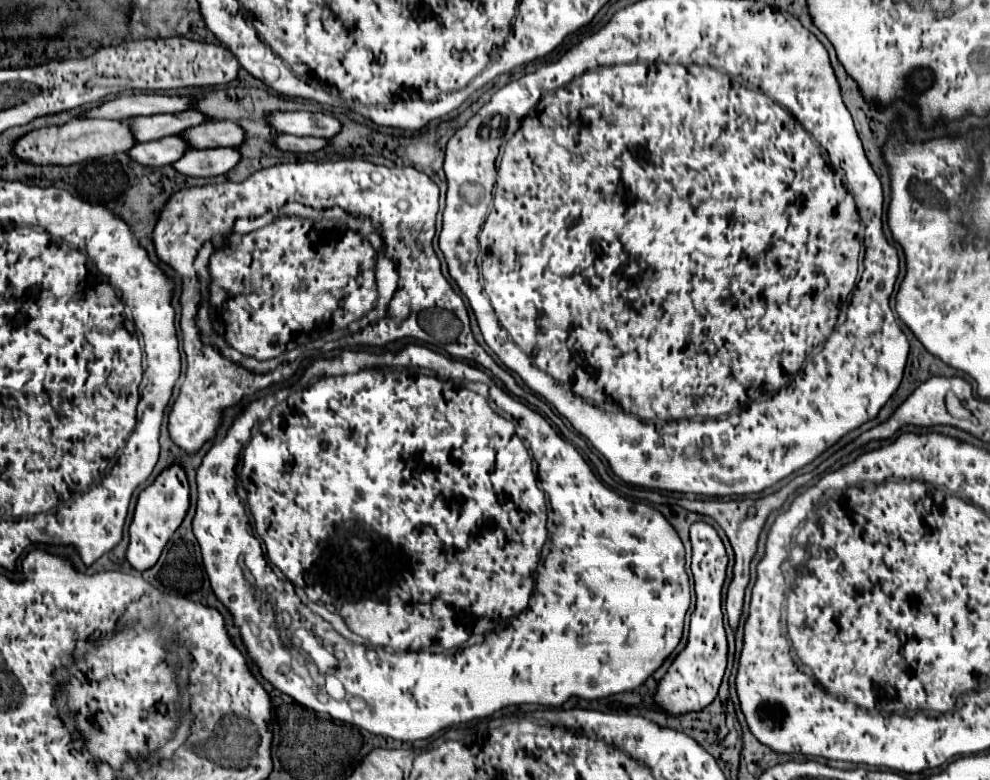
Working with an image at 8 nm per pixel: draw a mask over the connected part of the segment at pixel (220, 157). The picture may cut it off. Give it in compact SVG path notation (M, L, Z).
M231 147L187 149L187 153L173 163L173 167L189 177L217 177L233 169L239 159L239 151Z

